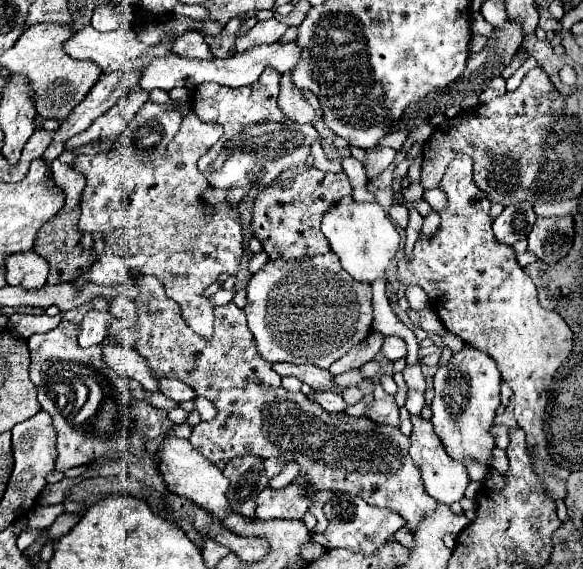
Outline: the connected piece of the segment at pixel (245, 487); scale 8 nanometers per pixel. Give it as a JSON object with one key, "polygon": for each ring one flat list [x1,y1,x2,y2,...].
{"polygon":[[237,457,227,463,223,475,231,481,227,489,229,511,241,513,247,519,255,519,255,499,261,489,267,487,267,475,263,471,263,459]]}

